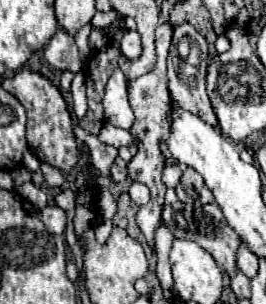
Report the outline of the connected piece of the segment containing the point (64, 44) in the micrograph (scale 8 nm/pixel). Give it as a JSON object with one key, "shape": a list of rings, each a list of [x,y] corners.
{"shape":[[[58,29],[56,35],[50,39],[50,43],[44,47],[44,61],[58,71],[72,71],[78,73],[82,69],[82,61],[78,57],[78,49],[74,39]]]}

